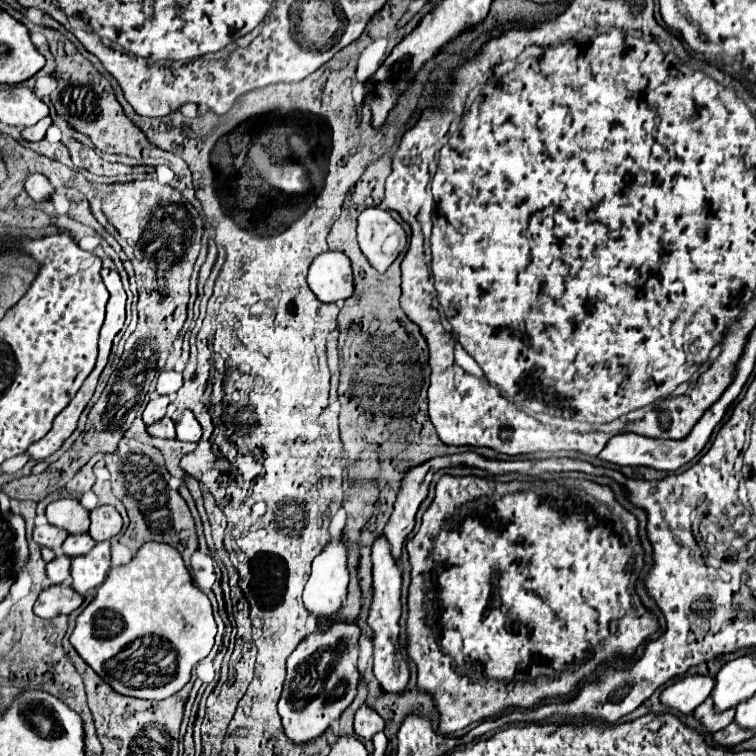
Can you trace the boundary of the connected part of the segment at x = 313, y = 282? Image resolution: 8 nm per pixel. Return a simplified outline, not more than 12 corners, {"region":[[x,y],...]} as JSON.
{"region":[[342,252],[316,256],[308,286],[320,302],[354,294],[350,260]]}

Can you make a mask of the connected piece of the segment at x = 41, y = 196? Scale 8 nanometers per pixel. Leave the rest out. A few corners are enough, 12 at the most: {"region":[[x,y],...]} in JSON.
{"region":[[30,174],[26,192],[34,202],[46,202],[54,186],[46,176]]}

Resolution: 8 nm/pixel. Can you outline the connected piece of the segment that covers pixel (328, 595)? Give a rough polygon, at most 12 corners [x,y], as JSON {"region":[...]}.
{"region":[[342,540],[312,562],[304,606],[318,620],[346,600],[348,568]]}

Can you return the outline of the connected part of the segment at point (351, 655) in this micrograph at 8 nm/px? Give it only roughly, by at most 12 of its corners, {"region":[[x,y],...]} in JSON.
{"region":[[358,626],[288,658],[278,712],[296,746],[322,736],[360,680]]}

